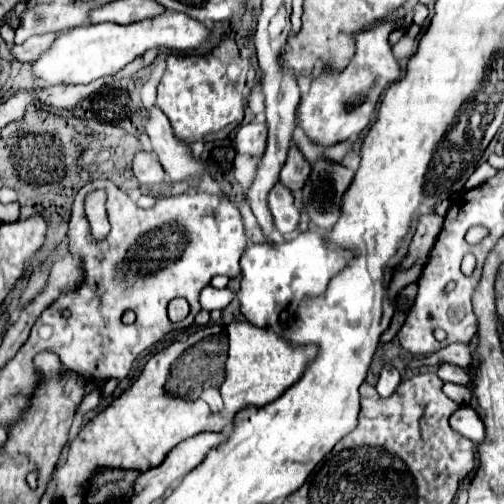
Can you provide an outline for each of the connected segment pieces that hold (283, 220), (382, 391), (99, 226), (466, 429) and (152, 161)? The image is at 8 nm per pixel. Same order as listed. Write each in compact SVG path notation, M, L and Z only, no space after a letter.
M275 184L275 188L269 194L269 208L271 208L271 214L275 218L277 230L285 238L293 236L293 232L299 226L301 212L299 212L299 208L295 208L295 200L293 200L291 190L285 188L283 184Z
M385 364L383 368L381 368L381 374L379 374L379 382L377 382L377 392L379 392L379 396L391 396L393 394L393 390L399 386L399 382L401 382L401 376L399 376L399 372L397 372L397 368L395 366L391 366L391 364Z
M91 192L87 196L85 210L87 210L87 220L91 224L91 236L95 236L95 240L103 240L103 236L107 236L107 232L111 230L109 218L105 214L105 194Z
M461 406L459 410L455 410L455 414L451 414L451 420L449 422L451 422L451 428L453 430L457 430L465 438L473 440L475 444L479 444L485 438L485 428L483 428L481 418L469 406Z
M141 150L135 154L133 172L135 172L135 178L139 180L141 186L153 188L165 180L163 166L159 164L157 156L153 152L147 152L147 150Z

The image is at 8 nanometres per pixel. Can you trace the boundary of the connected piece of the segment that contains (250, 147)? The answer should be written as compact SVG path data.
M251 122L239 128L237 132L237 150L249 152L253 156L263 156L263 148L267 146L267 124Z

